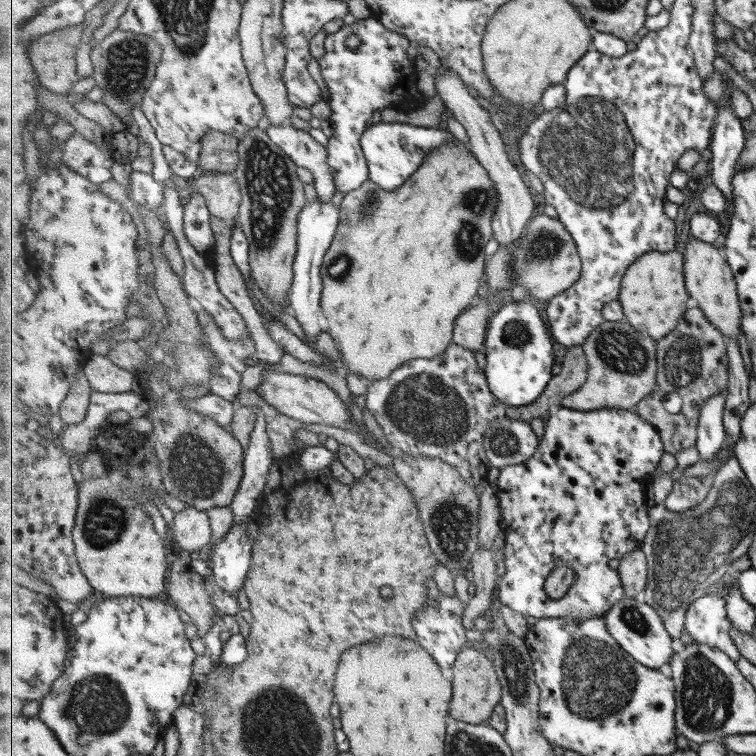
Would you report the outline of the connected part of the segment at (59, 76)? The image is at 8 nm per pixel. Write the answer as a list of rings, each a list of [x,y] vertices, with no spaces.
[[[84,22],[75,27],[67,27],[54,33],[45,34],[27,45],[29,48],[28,56],[32,61],[32,66],[37,70],[43,87],[47,87],[54,93],[65,94],[73,88],[75,82],[81,80],[77,74],[76,56],[82,41],[82,30],[84,30]]]

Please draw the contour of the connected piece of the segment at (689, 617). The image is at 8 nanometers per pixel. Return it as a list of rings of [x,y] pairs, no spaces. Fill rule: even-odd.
[[[705,594],[692,602],[686,613],[686,630],[694,642],[709,644],[727,653],[734,661],[741,657],[733,636],[729,634],[731,620],[728,618],[727,595]]]

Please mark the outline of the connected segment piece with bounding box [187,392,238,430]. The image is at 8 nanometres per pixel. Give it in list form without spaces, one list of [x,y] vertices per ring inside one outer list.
[[[210,392],[201,397],[187,400],[187,407],[213,417],[221,426],[230,430],[233,428],[234,415],[238,406],[222,396]]]

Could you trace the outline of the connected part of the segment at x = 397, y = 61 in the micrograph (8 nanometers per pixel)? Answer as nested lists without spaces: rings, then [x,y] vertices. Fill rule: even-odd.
[[[369,17],[366,20],[359,20],[348,27],[342,26],[336,33],[328,37],[327,43],[324,45],[325,54],[319,60],[321,76],[327,84],[329,90],[329,105],[333,109],[330,124],[334,128],[334,135],[329,138],[327,150],[329,151],[329,165],[335,175],[335,185],[337,191],[346,195],[347,193],[357,190],[364,186],[370,180],[370,172],[364,149],[361,145],[362,137],[368,130],[367,124],[373,118],[373,114],[377,110],[385,110],[391,106],[401,104],[407,98],[407,84],[405,80],[413,80],[415,78],[415,64],[407,54],[409,48],[409,38],[399,32],[393,32],[386,28],[379,20]],[[355,35],[361,38],[361,46],[357,48],[349,48],[347,44],[348,36]]]

